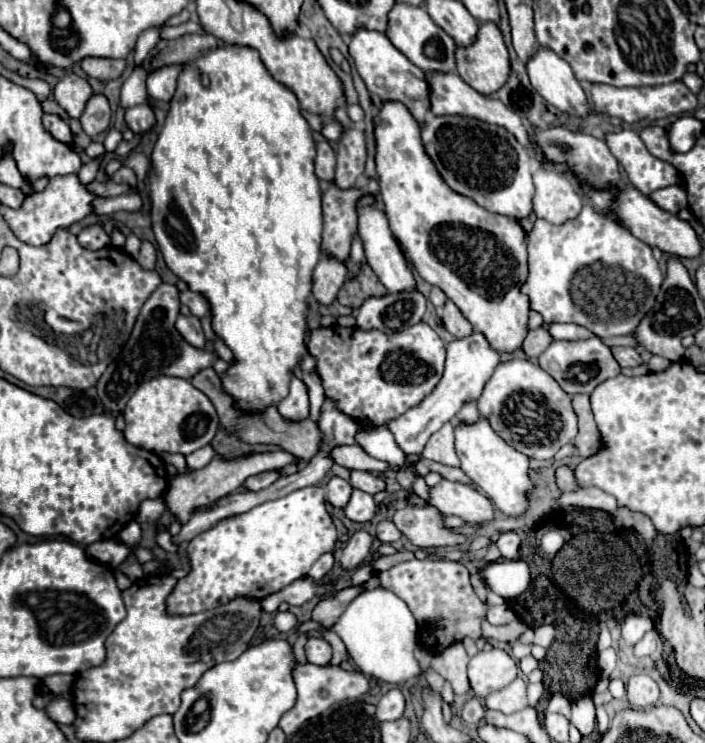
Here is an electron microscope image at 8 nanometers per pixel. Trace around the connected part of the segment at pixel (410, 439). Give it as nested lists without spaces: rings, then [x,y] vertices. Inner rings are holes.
[[[474,333],[468,339],[456,339],[456,341],[448,343],[444,375],[438,381],[438,385],[434,387],[434,391],[430,395],[426,395],[418,405],[410,407],[404,415],[390,419],[386,423],[386,429],[394,435],[396,445],[406,455],[422,453],[422,449],[428,443],[432,433],[436,433],[444,423],[448,423],[452,419],[452,415],[456,415],[456,411],[460,411],[460,407],[468,399],[480,397],[486,381],[490,379],[490,375],[494,373],[498,363],[500,363],[500,353],[492,351],[492,347],[488,347],[488,341],[480,333]]]

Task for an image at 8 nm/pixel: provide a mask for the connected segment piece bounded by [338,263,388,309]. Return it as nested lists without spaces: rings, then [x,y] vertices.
[[[364,263],[360,275],[354,281],[346,281],[338,293],[338,301],[346,307],[358,309],[368,297],[384,297],[388,291],[378,281],[374,271]]]

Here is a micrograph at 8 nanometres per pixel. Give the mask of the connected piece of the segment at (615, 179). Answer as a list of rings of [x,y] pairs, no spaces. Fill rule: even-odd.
[[[552,127],[552,129],[534,129],[538,145],[544,149],[546,159],[552,159],[556,163],[568,163],[570,171],[580,175],[586,183],[620,183],[618,173],[618,161],[610,153],[604,141],[586,135],[586,133],[572,133],[564,127]]]

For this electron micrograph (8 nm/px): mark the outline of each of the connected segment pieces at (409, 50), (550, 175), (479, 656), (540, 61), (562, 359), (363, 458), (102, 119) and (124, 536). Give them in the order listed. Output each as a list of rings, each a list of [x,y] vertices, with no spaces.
[[[396,3],[388,23],[388,39],[424,73],[454,73],[456,71],[456,55],[454,55],[456,43],[442,27],[438,27],[430,19],[424,7]]]
[[[538,169],[534,173],[534,213],[552,225],[562,225],[582,211],[582,197],[574,185],[552,169]]]
[[[498,647],[476,653],[468,663],[470,687],[482,699],[490,691],[500,689],[500,687],[508,685],[510,681],[514,681],[516,675],[518,675],[518,667],[516,667],[514,659]]]
[[[536,47],[534,57],[526,63],[532,87],[558,111],[572,117],[588,115],[588,97],[576,81],[572,69],[556,53]]]
[[[596,335],[590,339],[578,339],[578,341],[552,341],[550,347],[538,357],[538,363],[560,383],[560,387],[568,395],[578,395],[578,393],[590,395],[596,389],[596,385],[620,373],[620,365],[614,359],[610,347],[602,343],[602,339]]]
[[[360,445],[336,447],[336,451],[332,451],[332,459],[348,469],[362,469],[362,471],[376,471],[376,473],[384,473],[390,469],[388,463],[370,457]]]
[[[94,93],[86,103],[86,109],[80,117],[80,123],[82,123],[82,129],[86,135],[98,137],[108,129],[110,117],[112,117],[112,111],[110,111],[108,99],[100,93]]]
[[[130,521],[122,531],[120,531],[120,541],[124,541],[126,545],[134,545],[136,541],[140,541],[140,525],[136,521]]]

